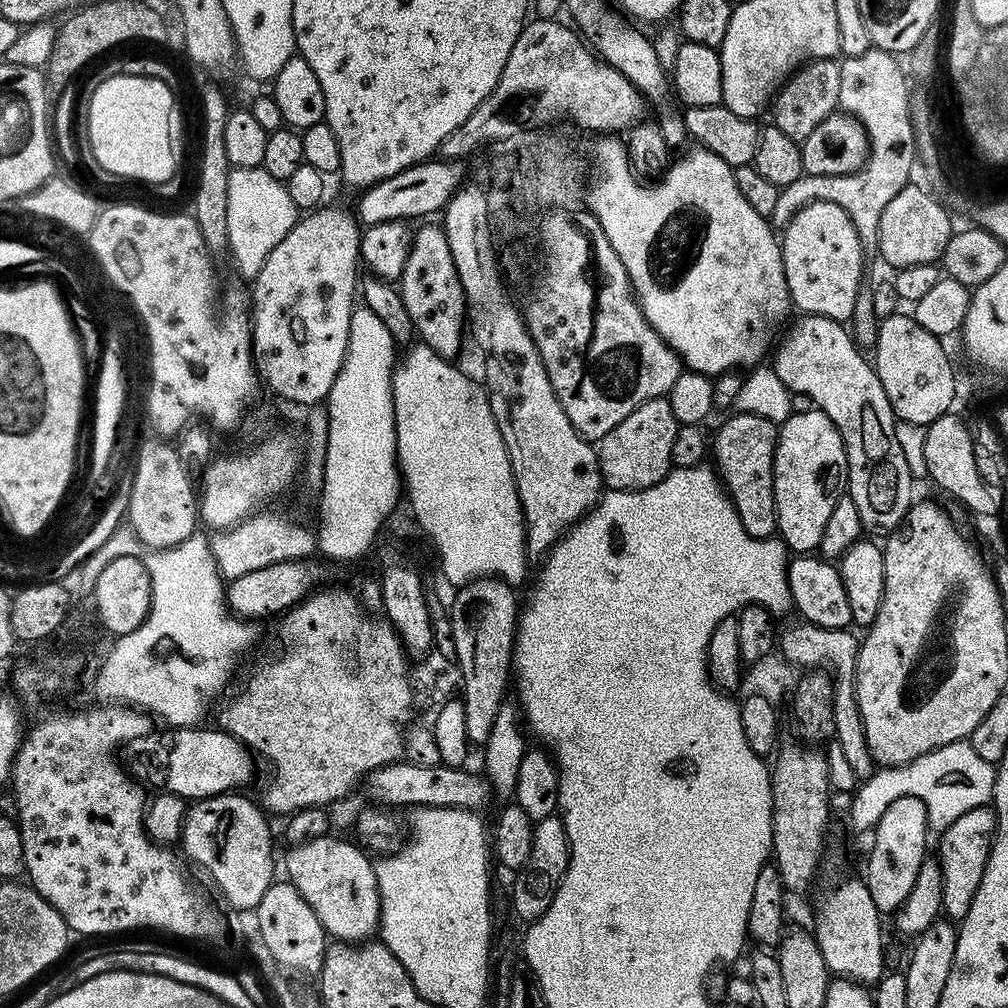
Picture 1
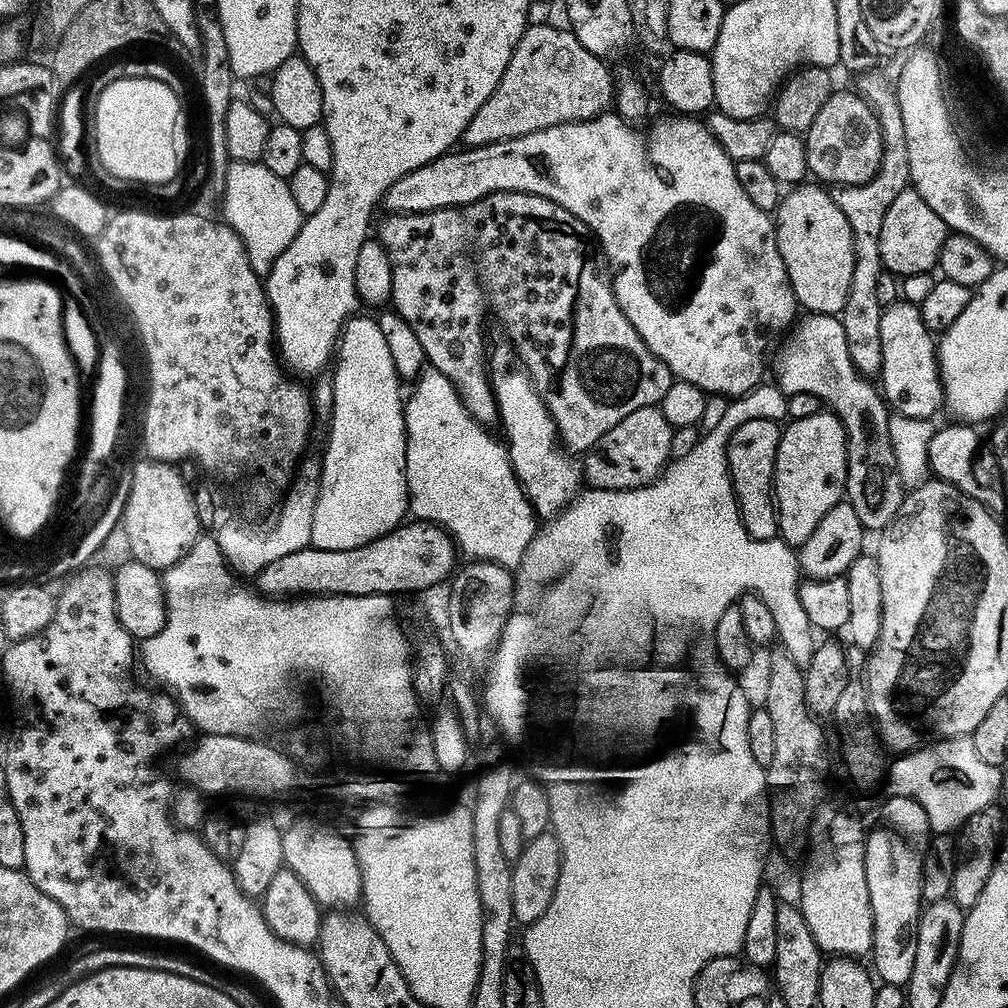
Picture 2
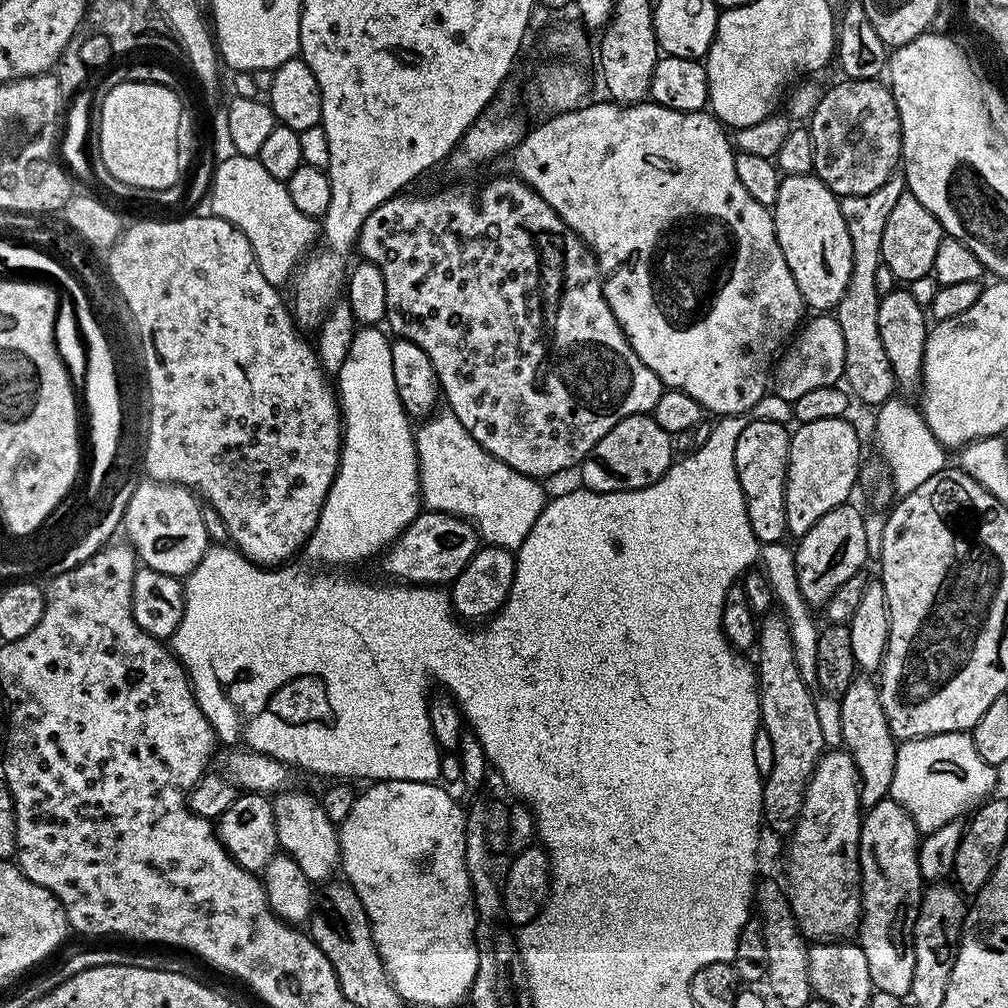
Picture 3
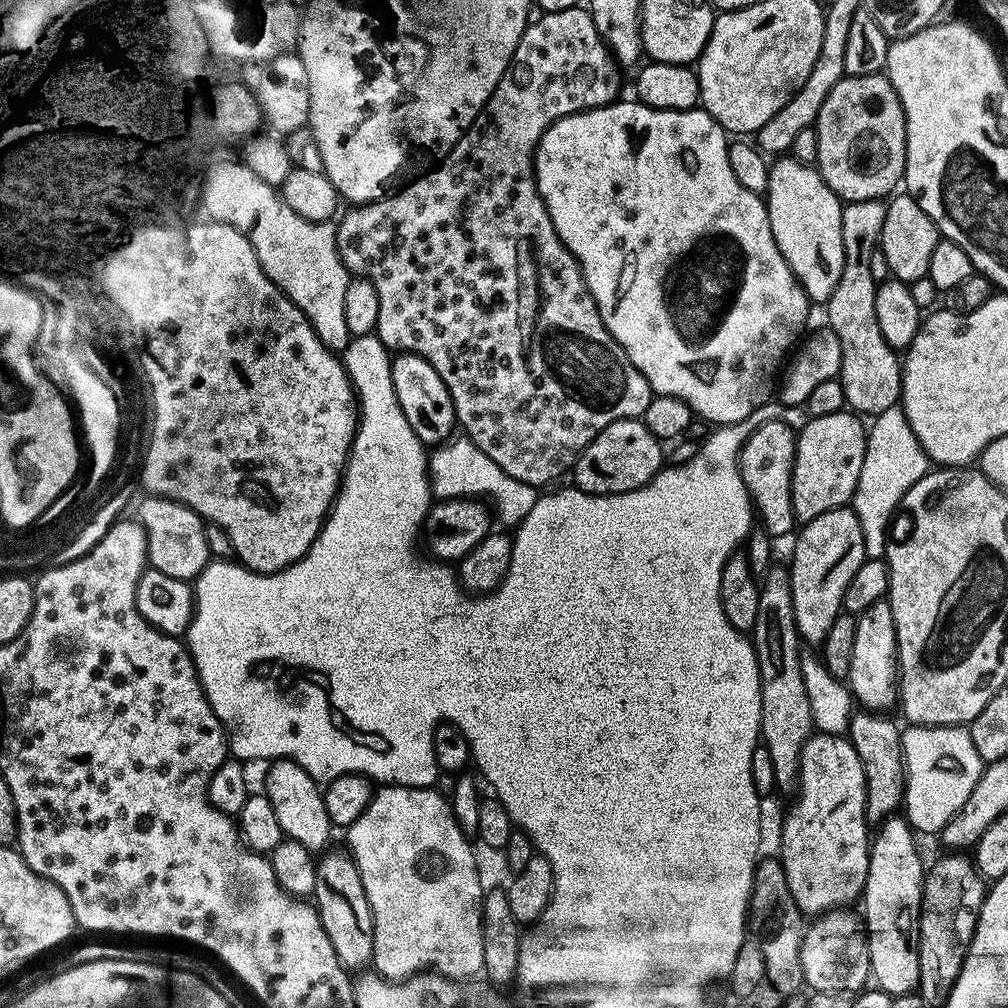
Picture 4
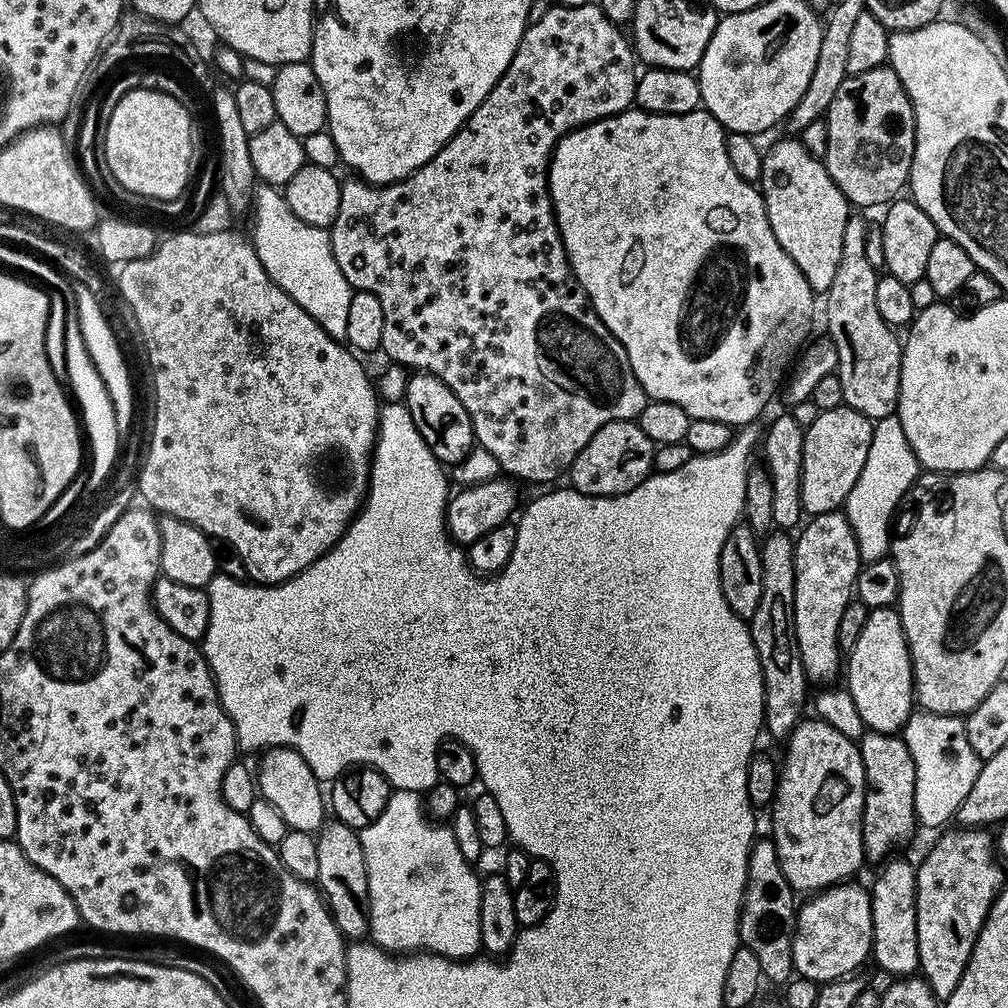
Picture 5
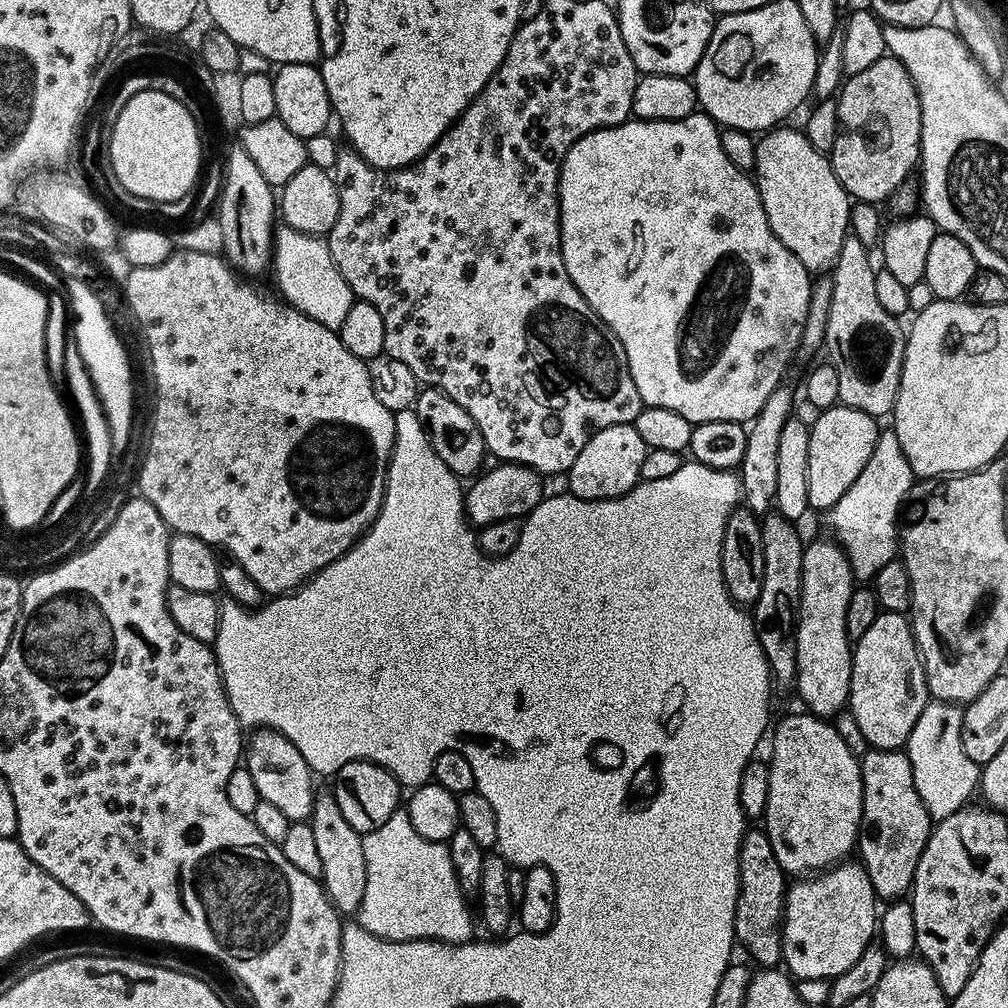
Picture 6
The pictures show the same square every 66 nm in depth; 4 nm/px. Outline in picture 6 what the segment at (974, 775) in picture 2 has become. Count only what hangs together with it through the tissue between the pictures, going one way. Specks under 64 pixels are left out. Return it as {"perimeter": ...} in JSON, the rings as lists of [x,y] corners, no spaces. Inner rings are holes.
{"perimeter":[[[929,699],[922,714],[918,714],[918,722],[914,722],[914,730],[910,730],[906,745],[914,770],[914,786],[936,822],[945,820],[959,808],[965,807],[980,782],[981,765],[970,762],[962,746],[963,717],[964,713],[957,705],[949,704],[947,700]]]}

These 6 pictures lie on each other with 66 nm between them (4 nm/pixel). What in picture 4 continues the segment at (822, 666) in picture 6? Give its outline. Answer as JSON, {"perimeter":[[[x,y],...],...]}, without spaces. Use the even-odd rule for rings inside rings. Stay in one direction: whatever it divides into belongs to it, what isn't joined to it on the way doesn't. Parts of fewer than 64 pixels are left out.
{"perimeter":[[[851,506],[835,508],[807,521],[795,533],[795,540],[792,564],[790,563],[788,568],[788,581],[794,602],[796,628],[807,643],[809,640],[814,644],[812,646],[820,646],[830,626],[842,612],[846,586],[850,586],[850,578],[858,574],[858,566],[862,566],[866,559],[862,526],[858,522],[858,514]]]}

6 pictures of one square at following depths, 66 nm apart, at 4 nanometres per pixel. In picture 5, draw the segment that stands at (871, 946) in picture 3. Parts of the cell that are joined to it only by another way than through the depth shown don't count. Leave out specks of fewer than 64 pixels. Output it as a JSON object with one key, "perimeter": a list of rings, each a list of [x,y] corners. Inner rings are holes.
{"perimeter":[[[896,868],[893,872],[884,872],[873,884],[870,884],[872,898],[872,950],[871,959],[892,978],[908,978],[920,967],[918,958],[918,914],[916,913],[916,874],[915,871]]]}

